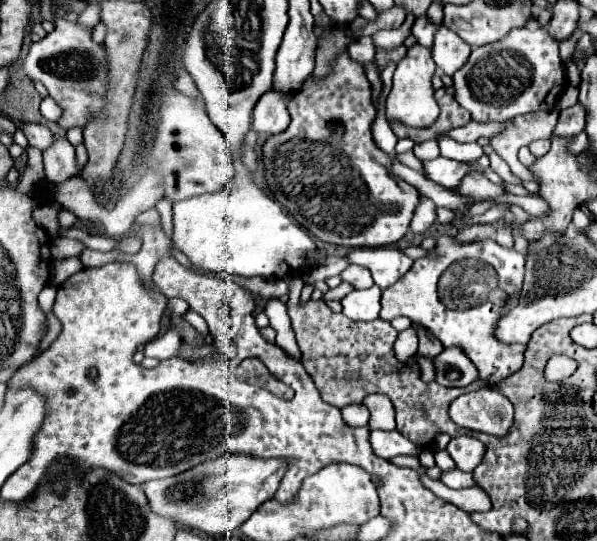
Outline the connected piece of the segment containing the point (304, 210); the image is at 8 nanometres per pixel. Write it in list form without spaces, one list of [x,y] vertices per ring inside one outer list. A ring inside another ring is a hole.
[[[345,49],[331,61],[331,71],[325,77],[309,75],[301,89],[287,95],[291,123],[287,131],[267,137],[263,143],[265,179],[273,199],[311,235],[325,243],[343,247],[387,247],[397,243],[409,229],[409,221],[419,201],[413,185],[391,173],[391,157],[383,153],[372,138],[371,126],[376,110],[371,105],[371,85],[361,63],[353,61]],[[329,123],[343,123],[345,135],[335,135]]]

